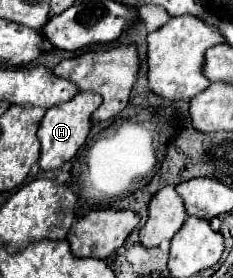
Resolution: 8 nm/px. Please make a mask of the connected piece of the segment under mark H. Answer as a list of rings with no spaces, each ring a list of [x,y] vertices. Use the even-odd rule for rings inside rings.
[[[76,94],[72,100],[46,110],[46,114],[40,122],[40,128],[38,128],[38,140],[42,144],[38,166],[42,170],[46,170],[46,172],[56,170],[64,162],[74,158],[78,148],[86,142],[86,136],[88,136],[88,130],[90,130],[90,114],[98,106],[100,106],[100,96],[96,96],[96,94]]]

